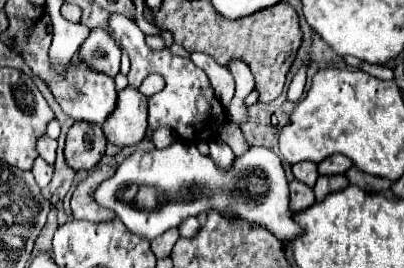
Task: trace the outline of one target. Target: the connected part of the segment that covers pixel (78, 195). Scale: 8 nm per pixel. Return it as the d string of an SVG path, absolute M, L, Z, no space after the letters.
M101 165L77 183L77 187L71 195L71 211L73 211L75 219L87 219L87 221L111 221L111 219L115 219L113 211L101 207L93 199L93 191L101 185L101 181L109 179L111 175L113 175L113 167Z

